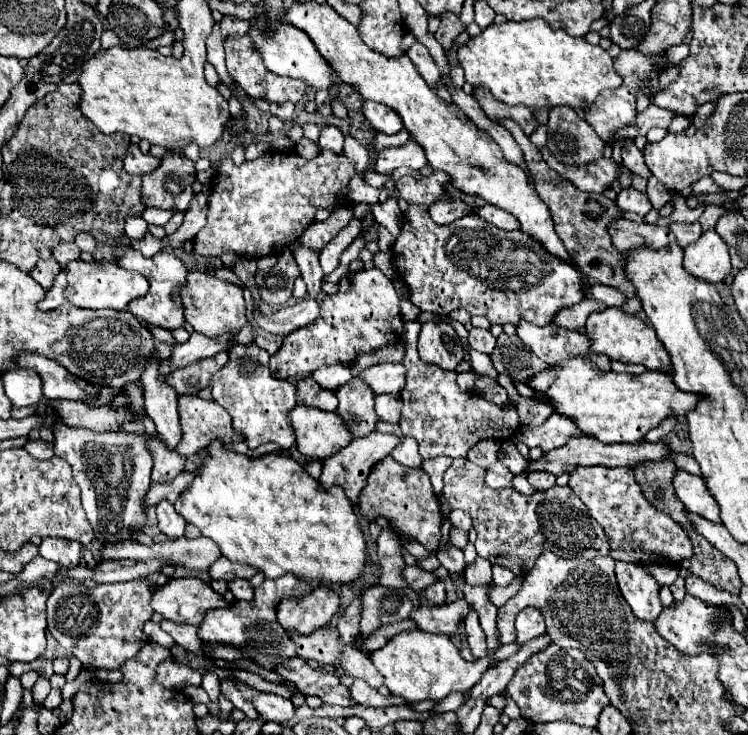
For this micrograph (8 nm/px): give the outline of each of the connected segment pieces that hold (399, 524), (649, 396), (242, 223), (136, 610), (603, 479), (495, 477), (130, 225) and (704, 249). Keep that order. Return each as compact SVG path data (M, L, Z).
M392 458L380 460L370 472L364 490L360 492L358 506L362 514L366 514L370 520L378 516L386 516L392 524L392 530L396 530L398 534L408 534L416 538L428 550L440 548L442 522L444 522L440 514L440 498L434 494L428 474L424 470L412 470L412 468L400 466Z
M574 358L568 360L560 366L550 366L548 370L536 374L528 386L540 390L542 394L546 394L550 398L550 404L556 412L570 416L578 428L582 432L586 432L588 436L598 438L604 444L616 444L616 442L638 442L646 436L648 430L660 426L662 420L674 416L678 420L684 420L688 410L696 408L696 402L700 402L698 394L688 394L682 392L674 382L672 382L672 374L668 372L660 372L660 370L646 370L640 376L634 374L620 374L620 372L602 372L590 358Z
M268 150L260 158L252 162L244 162L242 166L234 166L232 160L224 158L216 178L212 182L212 194L208 198L208 222L194 238L194 252L202 256L222 256L224 252L236 252L240 256L262 258L270 252L280 252L294 244L308 226L316 220L316 210L326 208L334 212L338 208L352 208L354 204L348 198L350 180L356 176L356 164L344 154L332 154L320 150L316 158L306 160L294 150Z
M150 578L98 584L94 588L86 588L72 580L60 582L48 598L48 630L58 644L74 654L84 666L94 670L118 670L148 642L142 628L154 612L150 600Z
M578 466L570 474L568 486L580 496L580 500L588 506L592 518L596 518L608 534L610 556L614 560L644 564L660 558L664 562L678 564L682 558L692 556L692 542L688 540L686 532L672 518L658 512L654 506L646 502L640 486L634 482L632 470L622 466Z
M498 462L498 464L494 464L494 466L488 470L488 474L486 474L486 484L492 486L494 490L512 488L512 478L514 478L514 474L512 474L506 466L502 466L502 464Z
M126 218L124 232L130 240L142 240L144 234L148 232L148 222L144 218Z
M714 228L702 232L696 242L684 248L684 268L688 274L706 282L722 282L730 274L728 246Z

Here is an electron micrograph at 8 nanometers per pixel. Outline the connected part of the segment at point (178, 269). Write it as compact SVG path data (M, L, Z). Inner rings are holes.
M118 248L114 254L118 256L118 264L122 268L140 272L150 282L150 292L140 300L132 300L132 304L128 304L128 310L150 326L160 326L166 330L184 326L184 304L180 302L180 286L186 282L188 276L188 268L184 266L184 262L168 252L158 252L152 258L146 258L134 248Z

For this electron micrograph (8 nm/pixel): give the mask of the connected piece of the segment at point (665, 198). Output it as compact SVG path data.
M654 176L648 180L648 188L646 188L646 194L654 206L654 210L660 210L662 206L666 206L670 202L670 190L666 186L662 186Z

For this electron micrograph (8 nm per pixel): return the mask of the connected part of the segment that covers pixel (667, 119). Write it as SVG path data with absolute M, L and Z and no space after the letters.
M650 102L650 106L646 108L646 112L640 112L640 114L638 114L636 124L634 124L634 126L628 126L626 130L620 130L614 140L646 136L646 132L648 132L650 128L654 128L654 126L668 128L670 122L672 122L676 116L678 116L678 114L668 114L668 110L660 110L660 106L656 106L654 102Z

